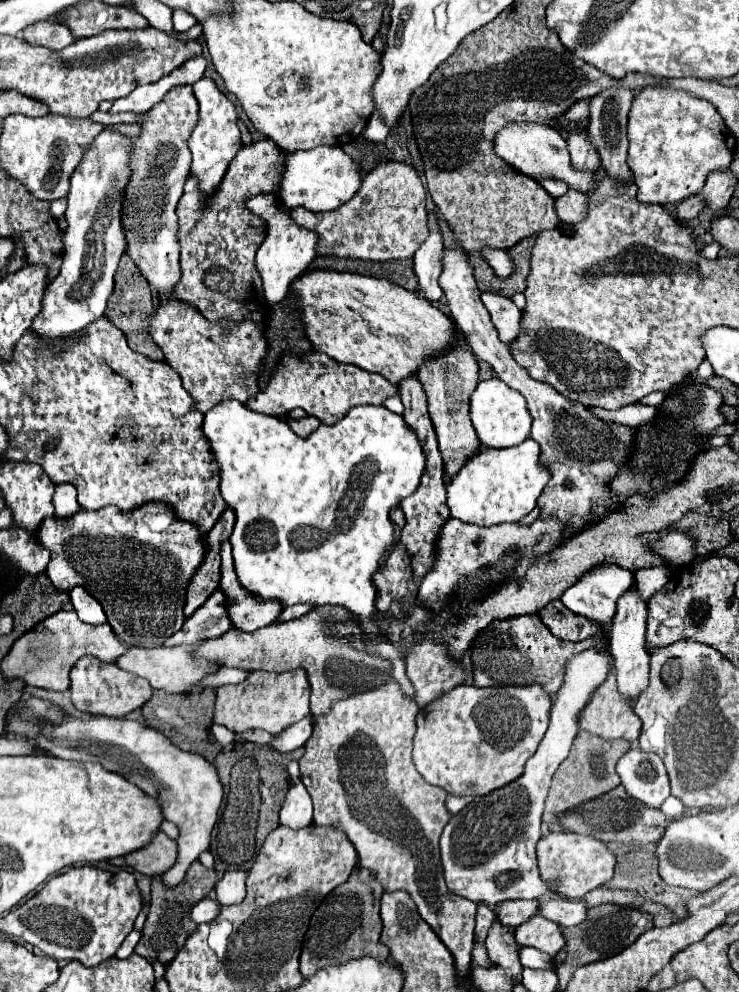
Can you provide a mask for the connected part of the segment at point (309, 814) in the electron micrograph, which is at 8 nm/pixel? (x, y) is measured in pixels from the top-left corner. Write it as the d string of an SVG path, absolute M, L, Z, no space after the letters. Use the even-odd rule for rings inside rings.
M293 782L281 806L281 824L289 828L305 828L313 822L313 804L301 782Z

